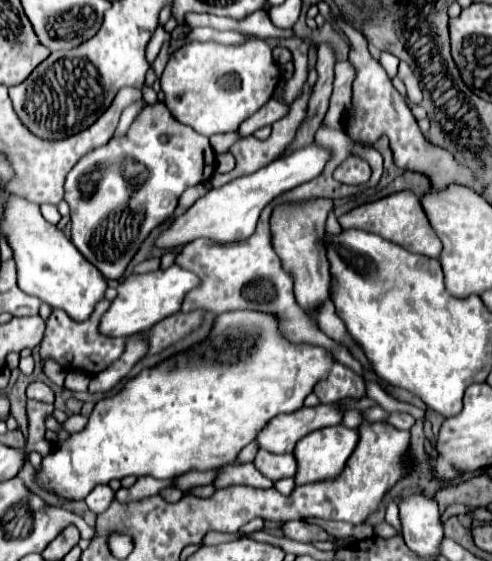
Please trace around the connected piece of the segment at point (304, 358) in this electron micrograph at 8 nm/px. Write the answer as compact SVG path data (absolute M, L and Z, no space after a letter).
M224 312L214 320L204 342L174 354L154 368L142 370L130 378L118 394L100 400L90 414L88 426L80 434L72 434L66 442L60 442L54 452L42 460L42 470L36 474L36 482L48 492L68 500L84 500L94 486L108 484L114 478L152 476L168 480L188 470L216 470L216 488L272 488L274 482L262 476L254 464L238 462L238 452L256 440L258 432L274 416L298 410L304 398L314 390L314 384L326 376L334 360L334 354L322 346L294 344L286 340L280 332L278 318L270 316L270 312Z

